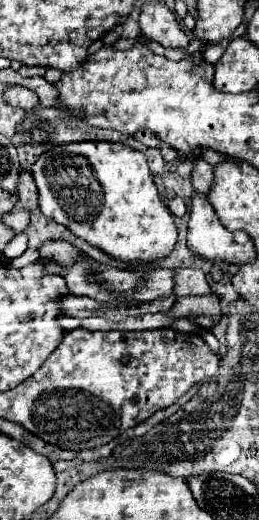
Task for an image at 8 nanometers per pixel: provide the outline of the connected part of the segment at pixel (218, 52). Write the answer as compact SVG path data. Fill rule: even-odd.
M214 43L206 44L204 49L202 50L204 53L204 57L206 57L206 61L210 61L210 63L216 63L220 57L222 57L222 53L224 53L224 49L222 49L222 45L214 45Z

